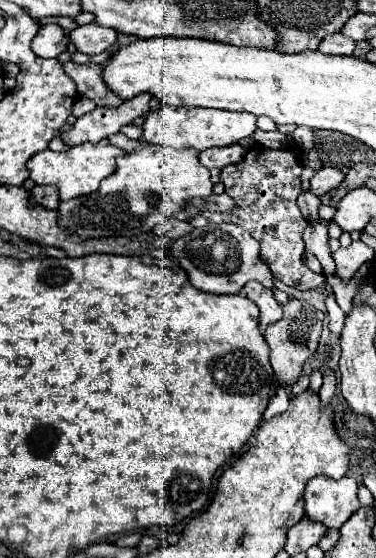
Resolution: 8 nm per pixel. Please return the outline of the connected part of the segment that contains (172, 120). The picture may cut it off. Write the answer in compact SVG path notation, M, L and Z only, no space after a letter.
M158 107L150 111L144 119L144 139L148 143L168 145L174 149L194 149L204 151L210 147L222 147L238 143L244 137L250 137L256 131L256 115L232 113L222 109L202 109L202 107Z

